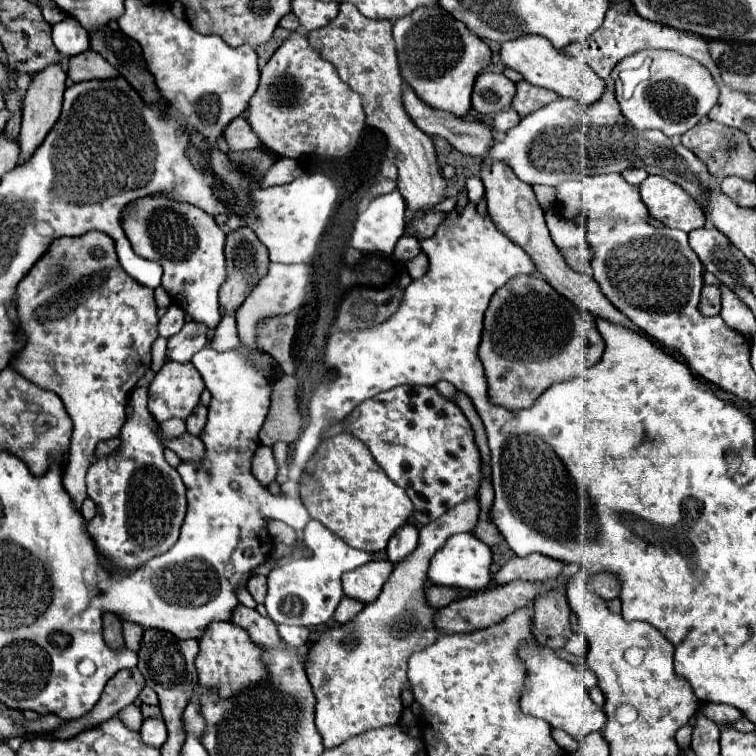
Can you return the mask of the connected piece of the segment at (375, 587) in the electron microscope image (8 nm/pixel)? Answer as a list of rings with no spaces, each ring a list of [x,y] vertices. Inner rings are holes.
[[[372,560],[364,568],[356,568],[342,576],[344,594],[364,604],[378,598],[384,582],[388,580],[394,564],[390,560]]]

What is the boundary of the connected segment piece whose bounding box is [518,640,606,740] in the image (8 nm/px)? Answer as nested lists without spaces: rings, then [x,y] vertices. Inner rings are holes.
[[[536,640],[520,646],[518,658],[526,664],[526,690],[520,696],[520,710],[524,714],[542,718],[552,728],[560,728],[576,740],[584,740],[590,732],[604,728],[606,714],[592,702],[590,692],[580,682],[580,670],[574,664],[558,658],[554,650]]]

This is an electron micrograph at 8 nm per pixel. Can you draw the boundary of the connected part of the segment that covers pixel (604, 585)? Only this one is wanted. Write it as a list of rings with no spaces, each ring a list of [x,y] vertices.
[[[600,572],[600,574],[592,576],[590,582],[588,582],[588,588],[592,592],[596,592],[598,596],[602,596],[604,600],[612,600],[612,598],[616,598],[620,594],[620,584],[618,584],[616,576],[612,576],[608,572],[606,574]]]

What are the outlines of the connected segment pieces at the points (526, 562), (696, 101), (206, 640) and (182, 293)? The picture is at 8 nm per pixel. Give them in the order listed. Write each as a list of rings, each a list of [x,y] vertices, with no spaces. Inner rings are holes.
[[[532,554],[532,556],[524,556],[524,558],[510,558],[498,574],[494,574],[496,584],[508,584],[512,580],[548,580],[548,578],[556,578],[562,574],[564,564],[560,564],[560,560],[552,560],[548,556],[540,556],[540,554]]]
[[[648,50],[648,52],[642,52],[642,56],[652,58],[650,80],[644,86],[640,84],[634,90],[632,98],[622,96],[622,82],[618,78],[620,66],[612,72],[612,78],[616,80],[616,96],[622,106],[622,112],[632,122],[632,126],[638,130],[654,128],[654,130],[664,132],[666,136],[682,136],[684,132],[694,128],[702,118],[708,116],[708,112],[718,100],[718,86],[702,64],[678,52]]]
[[[212,622],[198,642],[200,642],[200,652],[196,656],[198,684],[208,690],[216,688],[222,700],[244,694],[270,678],[266,664],[262,662],[262,648],[254,644],[248,632],[244,632],[240,626],[232,622]]]
[[[146,196],[124,210],[122,226],[136,254],[162,264],[162,286],[172,302],[182,306],[192,320],[204,322],[214,330],[222,318],[218,310],[218,290],[226,280],[226,236],[214,218],[192,204],[182,204],[164,196]]]

